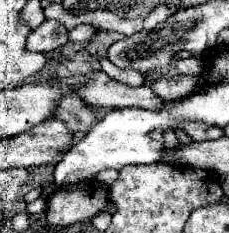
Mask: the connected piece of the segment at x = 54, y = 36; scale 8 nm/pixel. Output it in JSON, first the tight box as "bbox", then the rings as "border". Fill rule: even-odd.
{"bbox":[27,19,69,53],"border":[[[45,19],[35,31],[29,33],[27,49],[29,51],[51,53],[51,51],[61,49],[67,41],[69,41],[67,27],[57,19]]]}

